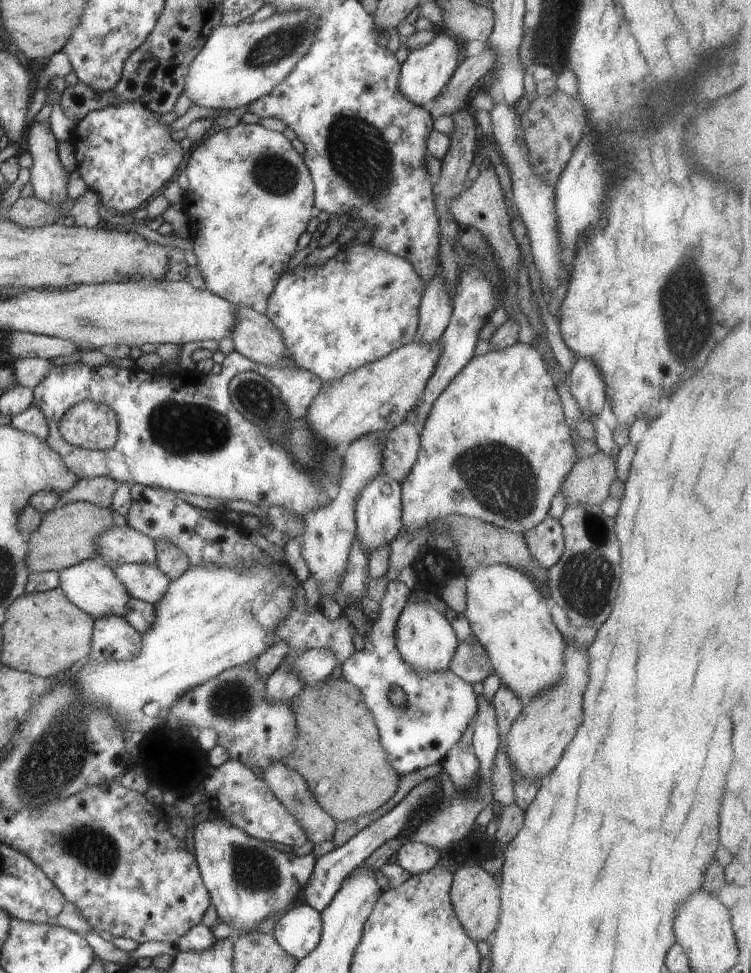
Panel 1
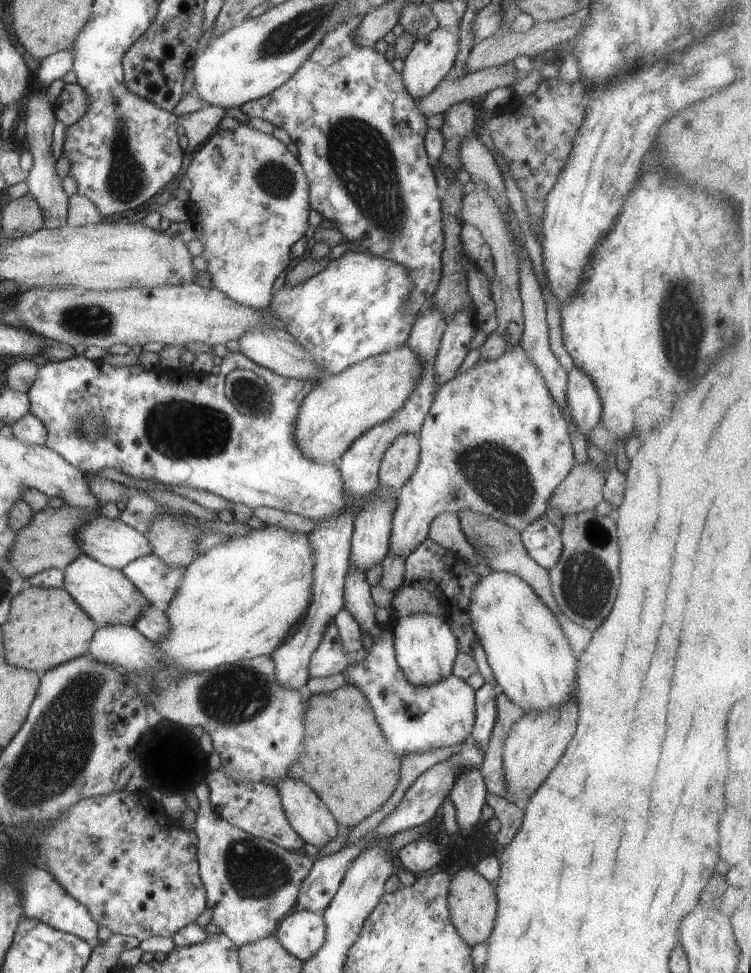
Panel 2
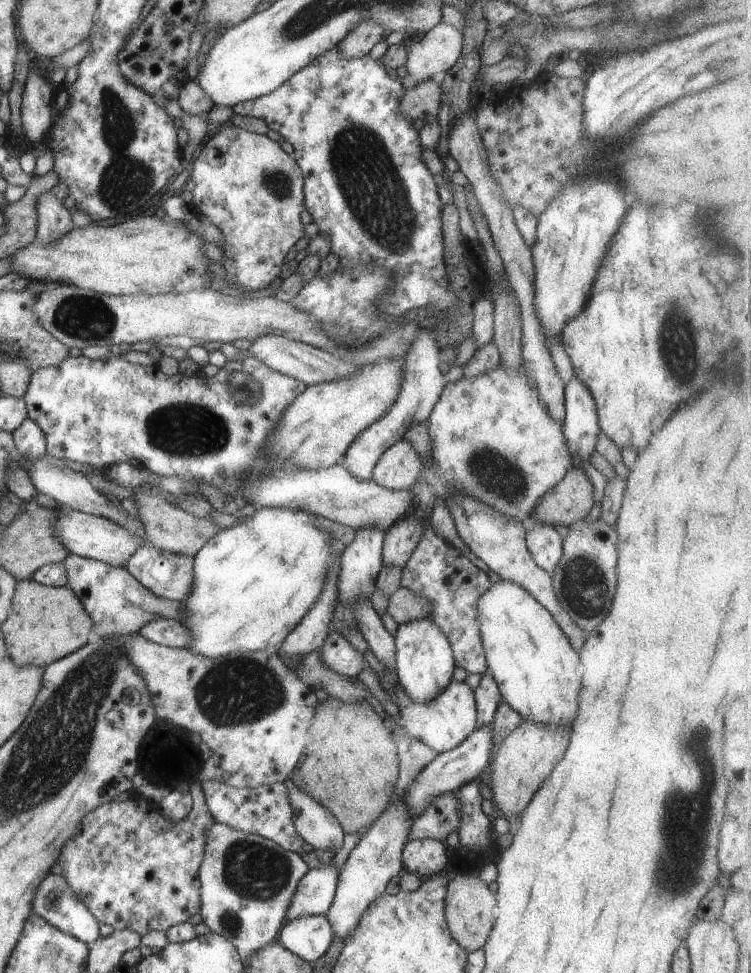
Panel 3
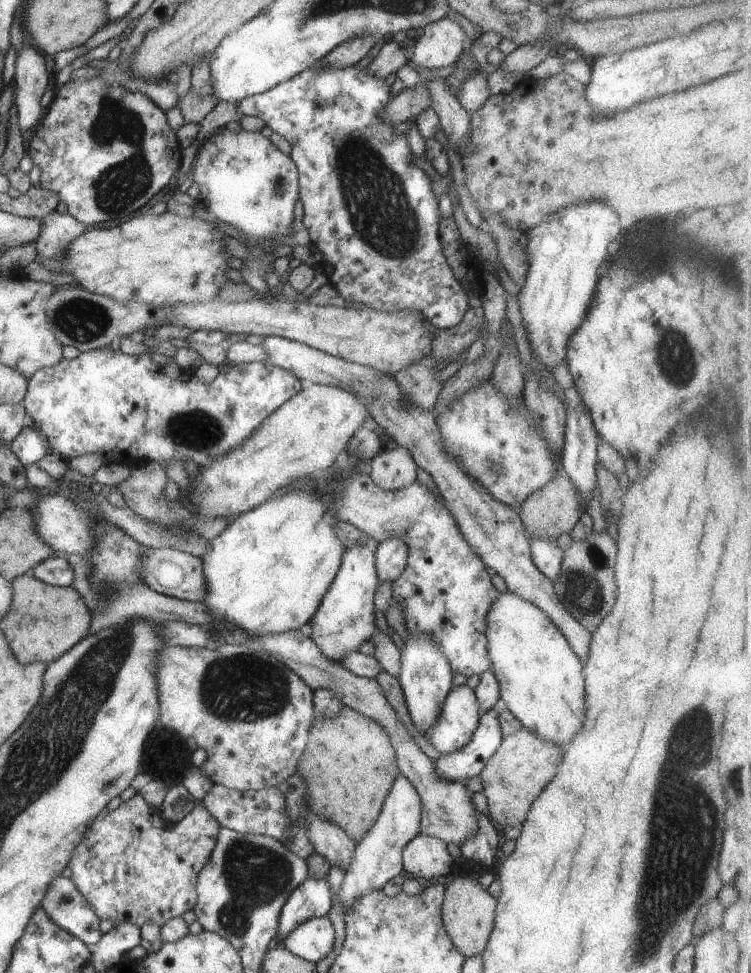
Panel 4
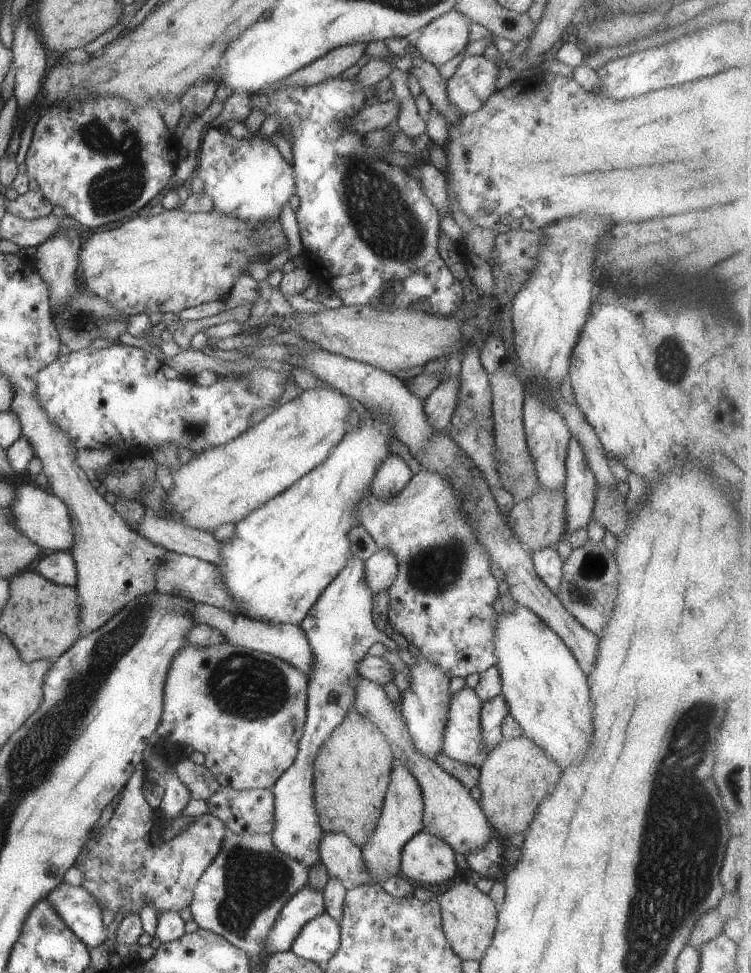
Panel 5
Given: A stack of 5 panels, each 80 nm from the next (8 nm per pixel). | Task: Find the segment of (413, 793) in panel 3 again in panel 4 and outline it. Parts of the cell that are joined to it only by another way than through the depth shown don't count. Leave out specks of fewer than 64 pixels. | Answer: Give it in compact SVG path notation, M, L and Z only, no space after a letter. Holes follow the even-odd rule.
M502 704L492 707L487 711L480 714L479 723L470 739L470 742L466 744L456 752L451 752L449 755L440 755L435 760L436 772L445 779L462 783L465 786L465 780L472 777L478 777L479 772L484 769L486 761L496 752L496 749L503 741L503 732L499 721L499 710Z

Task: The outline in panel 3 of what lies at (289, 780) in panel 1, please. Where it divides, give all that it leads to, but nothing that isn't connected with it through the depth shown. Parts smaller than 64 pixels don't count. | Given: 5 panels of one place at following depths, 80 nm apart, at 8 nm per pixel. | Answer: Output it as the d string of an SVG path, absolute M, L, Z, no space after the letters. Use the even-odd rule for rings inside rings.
M298 787L289 790L289 806L298 834L317 851L333 851L342 848L345 832L339 820L311 795Z

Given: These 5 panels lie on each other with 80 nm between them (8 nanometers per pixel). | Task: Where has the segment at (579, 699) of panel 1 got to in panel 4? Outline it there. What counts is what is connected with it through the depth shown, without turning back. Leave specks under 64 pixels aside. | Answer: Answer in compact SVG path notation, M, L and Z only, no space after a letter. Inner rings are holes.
M524 728L513 735L503 737L500 746L486 761L478 776L483 784L481 791L487 798L490 812L487 817L500 830L505 826L519 828L532 803L557 775L564 755L564 747L557 747L549 740L541 739L537 734Z

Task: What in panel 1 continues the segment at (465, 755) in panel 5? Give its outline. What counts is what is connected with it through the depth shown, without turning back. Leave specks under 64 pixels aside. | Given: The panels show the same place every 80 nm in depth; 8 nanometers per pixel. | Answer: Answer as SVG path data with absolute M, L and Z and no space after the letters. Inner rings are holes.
M398 580L390 581L387 584L386 595L380 602L379 618L376 622L370 622L373 628L368 634L368 638L364 640L364 649L352 653L352 656L341 663L342 678L359 688L363 694L364 702L370 709L379 730L380 740L383 749L386 750L387 759L400 776L422 770L430 764L442 761L448 755L447 752L462 738L462 734L473 721L472 718L478 710L478 695L474 693L472 685L456 676L450 669L419 673L410 668L401 658L395 643L396 623L403 608L407 605L411 591L405 583ZM392 686L400 686L406 692L406 704L404 706L395 705L391 701Z

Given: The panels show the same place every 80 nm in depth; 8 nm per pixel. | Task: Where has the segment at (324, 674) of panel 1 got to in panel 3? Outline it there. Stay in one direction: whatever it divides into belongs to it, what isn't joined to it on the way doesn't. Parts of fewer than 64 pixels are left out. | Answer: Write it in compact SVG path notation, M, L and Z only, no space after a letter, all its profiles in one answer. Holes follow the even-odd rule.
M330 632L321 644L323 663L332 670L357 677L366 668L364 653L356 650L342 635Z

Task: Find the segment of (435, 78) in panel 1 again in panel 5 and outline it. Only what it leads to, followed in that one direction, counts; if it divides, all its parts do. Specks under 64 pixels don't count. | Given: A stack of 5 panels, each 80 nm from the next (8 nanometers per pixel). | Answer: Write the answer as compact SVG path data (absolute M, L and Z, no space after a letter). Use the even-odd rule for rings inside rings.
M452 9L423 28L414 48L440 69L440 66L465 50L470 41L470 25L470 20L459 10Z

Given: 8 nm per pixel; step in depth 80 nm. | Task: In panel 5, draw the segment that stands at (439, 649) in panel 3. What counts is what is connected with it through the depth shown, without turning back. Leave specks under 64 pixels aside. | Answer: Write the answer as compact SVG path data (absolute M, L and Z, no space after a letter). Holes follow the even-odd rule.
M420 654L420 658L415 660L413 657L411 676L409 677L409 687L401 694L401 715L403 716L406 728L409 730L415 749L423 757L435 761L435 758L443 754L443 736L445 724L449 719L449 706L451 699L451 690L449 688L450 678L438 665L432 664L431 661Z

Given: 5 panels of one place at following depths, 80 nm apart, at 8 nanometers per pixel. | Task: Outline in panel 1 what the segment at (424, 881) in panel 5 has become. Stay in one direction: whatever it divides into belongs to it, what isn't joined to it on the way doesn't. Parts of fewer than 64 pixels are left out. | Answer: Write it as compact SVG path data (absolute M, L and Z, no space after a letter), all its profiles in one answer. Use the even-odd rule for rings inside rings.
M406 840L398 850L394 862L408 870L411 875L428 872L440 858L440 851L421 842Z

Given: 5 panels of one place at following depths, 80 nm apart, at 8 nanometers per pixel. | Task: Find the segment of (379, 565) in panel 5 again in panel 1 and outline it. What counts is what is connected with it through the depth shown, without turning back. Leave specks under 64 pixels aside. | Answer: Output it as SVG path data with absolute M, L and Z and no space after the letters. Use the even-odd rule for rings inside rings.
M516 342L508 348L494 349L483 355L472 357L469 364L452 379L444 392L440 393L440 396L432 405L427 419L423 422L423 426L419 427L420 452L412 470L401 484L401 532L414 533L425 529L430 523L446 515L460 515L480 519L494 526L520 534L524 534L530 528L540 524L548 516L550 504L552 504L556 493L561 490L566 475L579 460L570 437L569 427L564 419L564 412L556 387L543 356L528 343Z

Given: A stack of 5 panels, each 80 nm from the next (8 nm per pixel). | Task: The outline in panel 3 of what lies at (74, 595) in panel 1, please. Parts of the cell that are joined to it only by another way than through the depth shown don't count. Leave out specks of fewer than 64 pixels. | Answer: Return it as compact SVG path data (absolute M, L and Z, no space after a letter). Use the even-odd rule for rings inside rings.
M70 553L64 560L67 587L84 605L93 622L92 637L104 639L110 635L128 635L138 632L145 624L156 619L185 618L185 602L168 600L151 593L138 582L126 567L113 567L106 563Z

